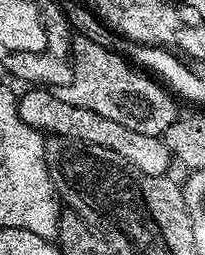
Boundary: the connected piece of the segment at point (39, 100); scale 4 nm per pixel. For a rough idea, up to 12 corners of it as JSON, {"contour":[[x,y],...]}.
{"contour":[[51,89],[17,99],[21,121],[48,136],[113,149],[141,173],[167,175],[160,136],[125,129]]}

